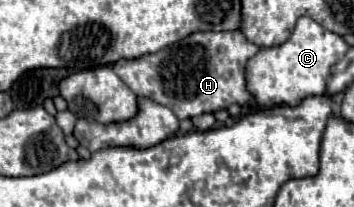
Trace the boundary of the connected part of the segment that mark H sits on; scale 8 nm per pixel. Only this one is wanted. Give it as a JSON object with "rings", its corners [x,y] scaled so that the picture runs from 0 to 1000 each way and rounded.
{"rings":[[[678,145],[661,155],[548,155],[514,203],[497,203],[452,251],[412,261],[384,290],[333,290],[322,348],[395,473],[424,473],[475,512],[508,580],[548,570],[582,541],[616,541],[650,502],[689,512],[706,483],[695,425],[695,300],[734,232],[695,193]]]}

